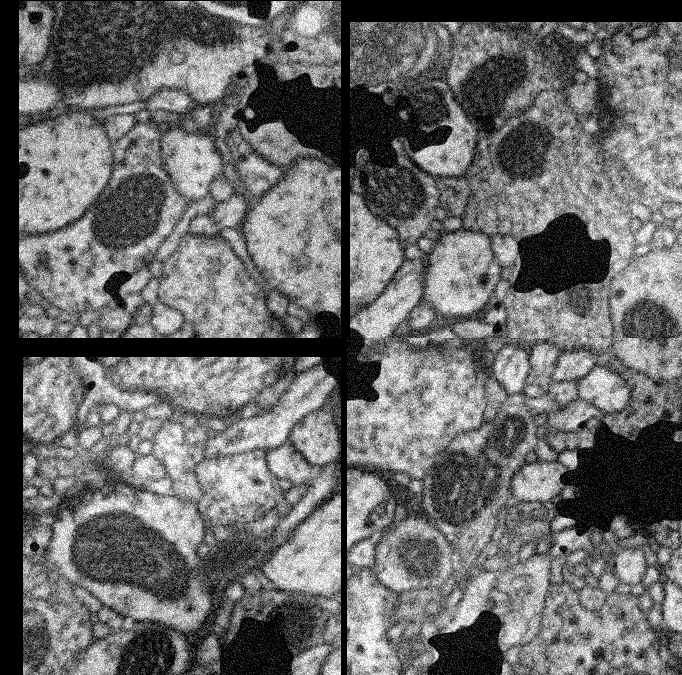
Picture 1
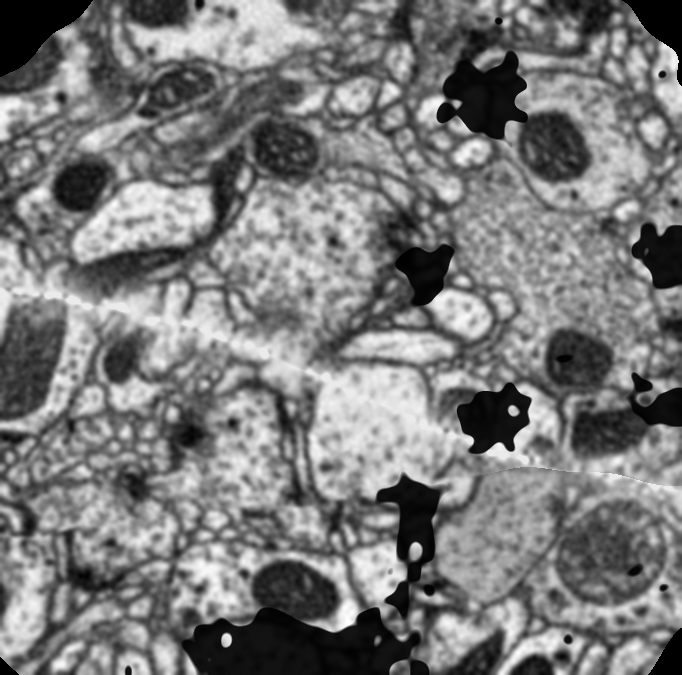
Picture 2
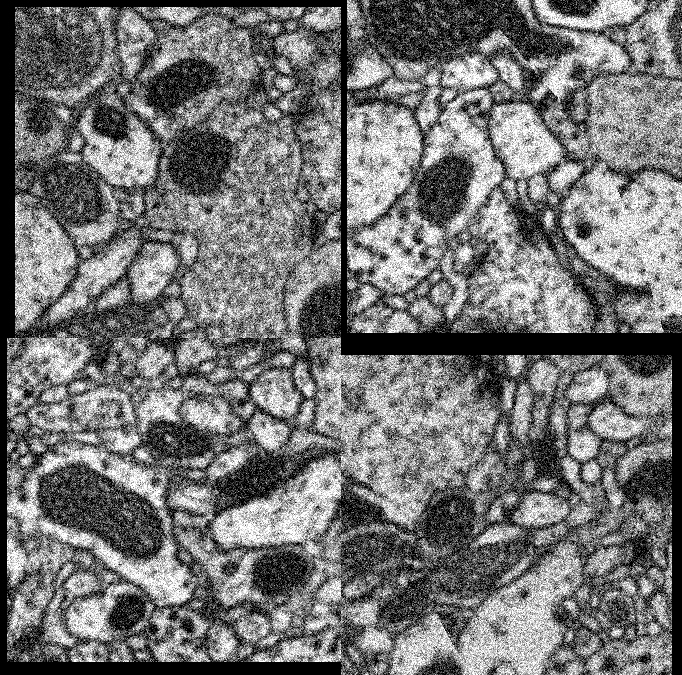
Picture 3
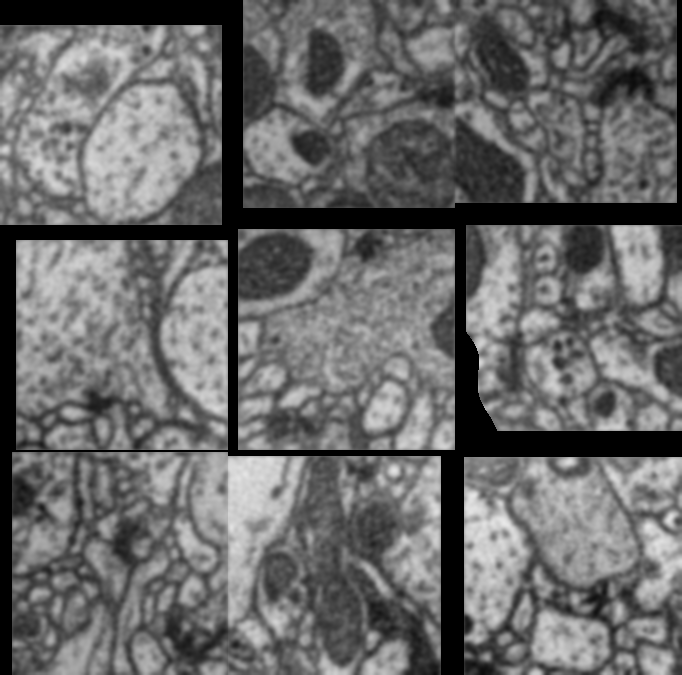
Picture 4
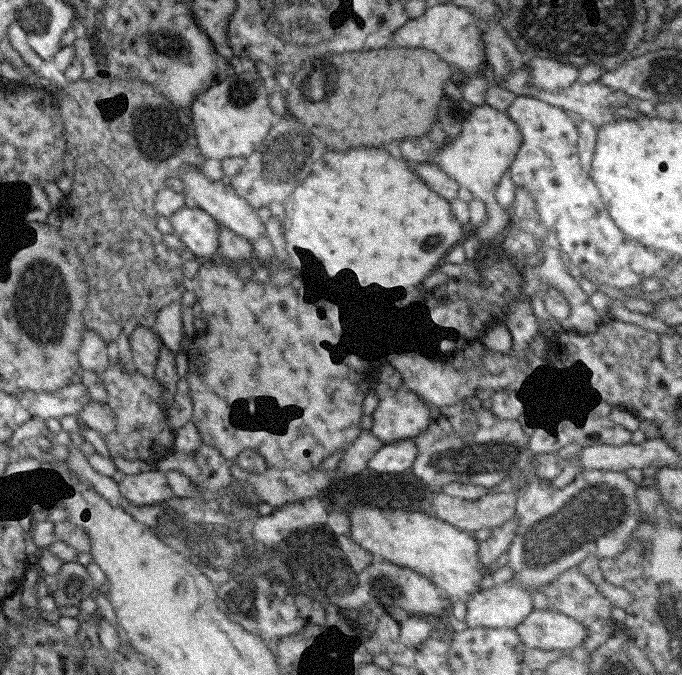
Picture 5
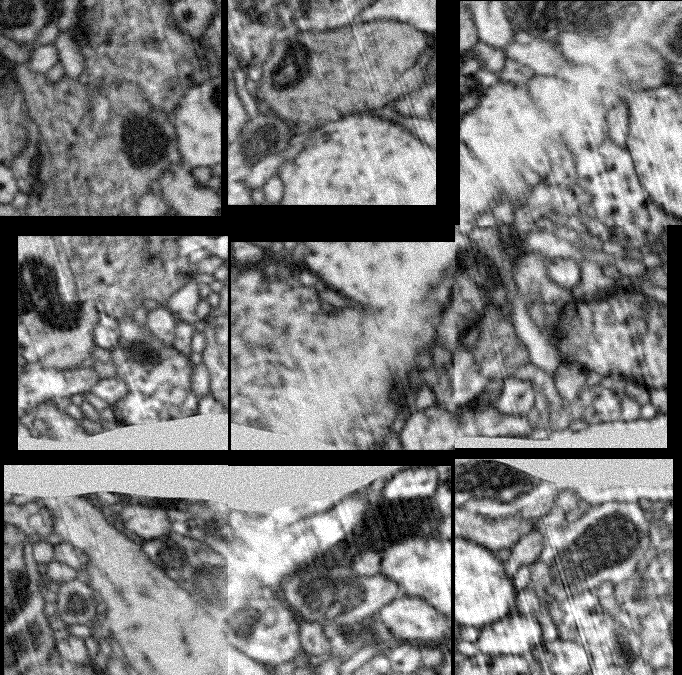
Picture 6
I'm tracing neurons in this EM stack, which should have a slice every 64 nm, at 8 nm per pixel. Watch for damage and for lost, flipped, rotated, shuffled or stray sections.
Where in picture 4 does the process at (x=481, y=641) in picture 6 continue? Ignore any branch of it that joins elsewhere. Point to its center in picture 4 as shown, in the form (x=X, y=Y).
(x=466, y=147)

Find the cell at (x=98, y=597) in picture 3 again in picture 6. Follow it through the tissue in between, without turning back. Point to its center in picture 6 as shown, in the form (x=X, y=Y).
(x=567, y=660)

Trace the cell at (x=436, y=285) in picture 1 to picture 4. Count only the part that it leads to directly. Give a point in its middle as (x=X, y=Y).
(x=389, y=403)

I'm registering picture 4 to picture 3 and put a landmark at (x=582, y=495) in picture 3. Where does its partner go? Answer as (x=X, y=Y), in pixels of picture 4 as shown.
(x=144, y=614)

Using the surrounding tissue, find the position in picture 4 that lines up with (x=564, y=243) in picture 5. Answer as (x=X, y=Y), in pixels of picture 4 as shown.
(x=46, y=93)

